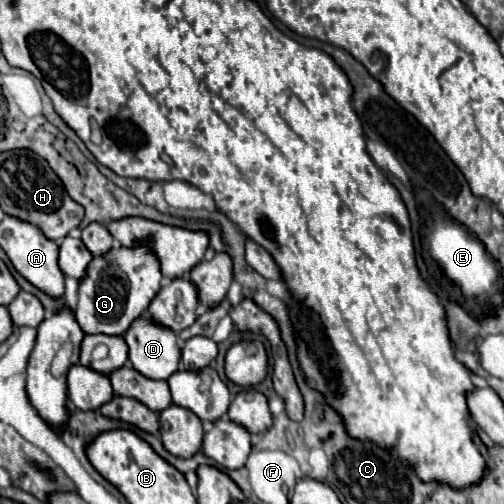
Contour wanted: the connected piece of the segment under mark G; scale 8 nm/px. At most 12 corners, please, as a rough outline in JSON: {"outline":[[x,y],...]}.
{"outline":[[146,246],[96,256],[80,282],[84,334],[122,336],[160,290]]}

